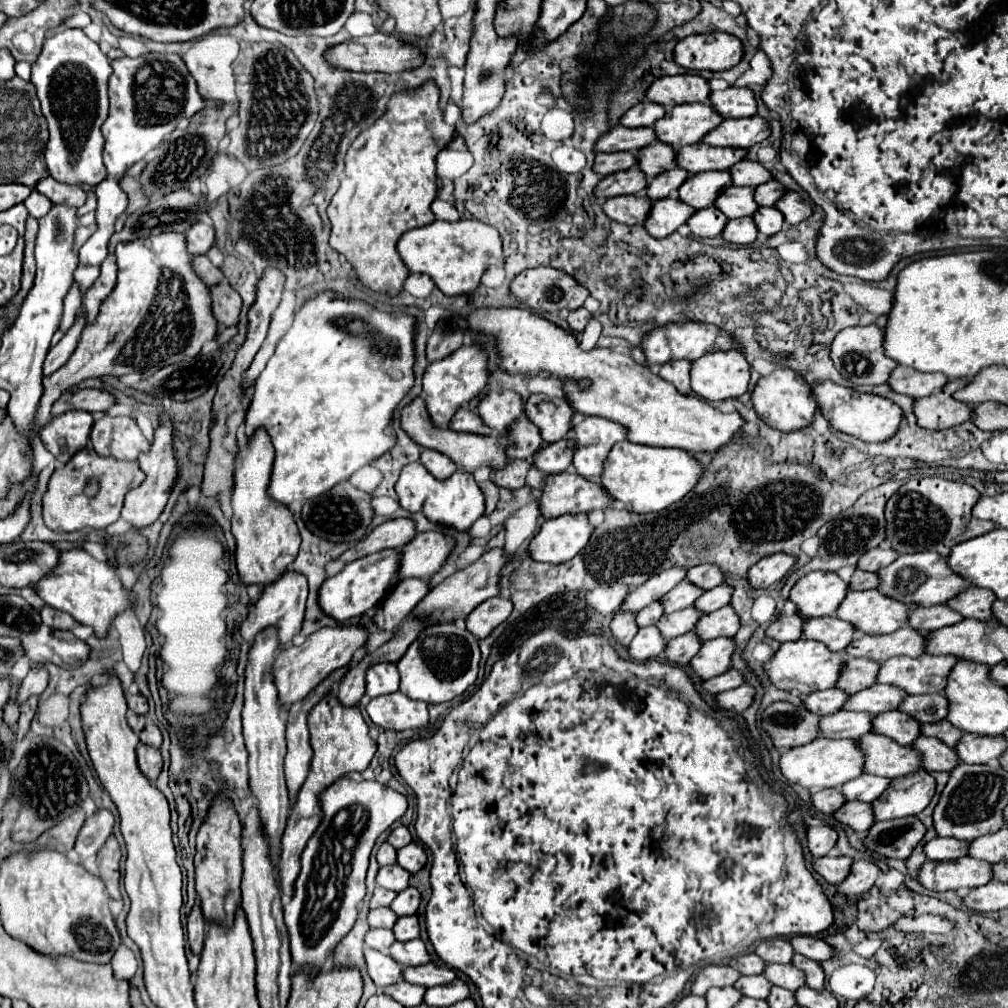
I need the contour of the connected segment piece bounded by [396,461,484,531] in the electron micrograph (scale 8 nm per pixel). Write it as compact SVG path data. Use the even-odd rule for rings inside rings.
M420 461L410 463L402 469L402 475L396 483L396 493L398 497L426 497L422 511L426 513L426 517L432 523L442 523L442 525L450 525L456 527L460 531L472 527L472 523L484 515L484 495L480 491L480 487L474 481L472 473L466 471L456 471L454 475L450 475L448 479L436 479L424 465L420 465Z

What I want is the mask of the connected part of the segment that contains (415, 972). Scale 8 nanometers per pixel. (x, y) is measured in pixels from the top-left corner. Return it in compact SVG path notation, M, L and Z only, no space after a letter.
M426 963L420 967L408 967L404 969L404 981L416 983L422 987L434 987L434 985L444 985L454 979L454 971L448 967L438 967L434 963Z

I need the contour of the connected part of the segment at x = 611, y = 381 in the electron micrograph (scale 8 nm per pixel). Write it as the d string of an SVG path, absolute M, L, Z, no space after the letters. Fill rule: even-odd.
M478 309L468 317L468 327L476 333L488 333L494 335L500 343L500 359L502 359L502 369L508 373L528 373L528 375L544 375L548 373L550 377L558 377L564 383L564 391L572 403L572 407L578 413L584 415L598 415L612 419L616 423L622 423L628 427L628 439L632 443L642 443L642 445L654 445L654 447L682 447L690 453L698 451L718 451L720 447L732 443L734 435L746 425L746 421L738 415L738 411L732 413L722 413L714 409L710 403L704 399L698 399L694 395L682 395L672 383L664 381L656 373L652 373L648 367L636 363L630 355L614 351L614 349L592 349L592 351L582 351L574 339L572 333L556 327L554 323L534 315L528 309ZM588 379L590 387L586 391L578 389L576 381Z

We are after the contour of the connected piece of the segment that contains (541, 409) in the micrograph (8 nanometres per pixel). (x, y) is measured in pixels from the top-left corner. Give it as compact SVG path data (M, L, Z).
M544 393L530 395L526 401L526 417L542 431L542 439L546 443L560 441L570 435L570 419L574 409L568 401L560 401L558 405Z

